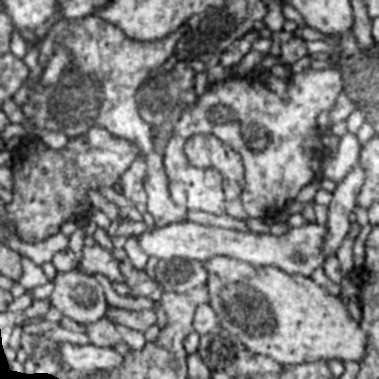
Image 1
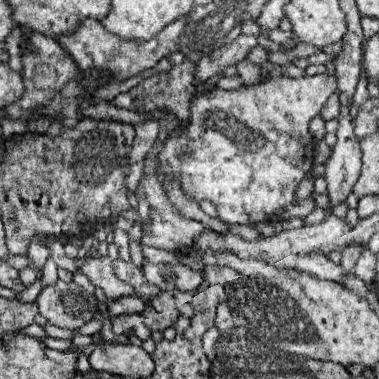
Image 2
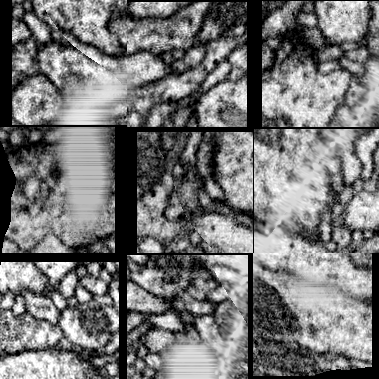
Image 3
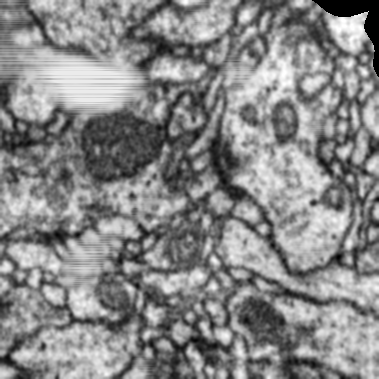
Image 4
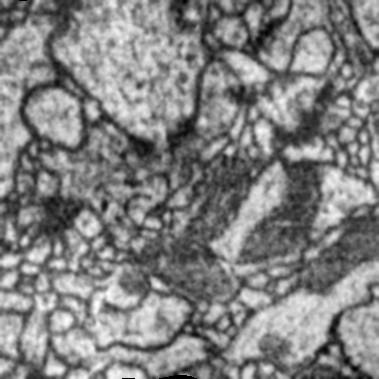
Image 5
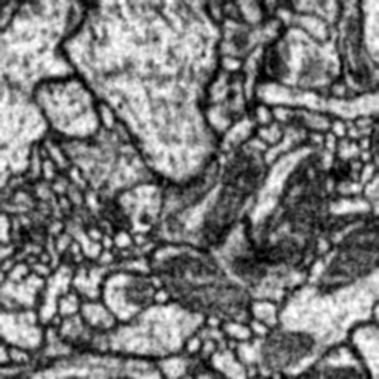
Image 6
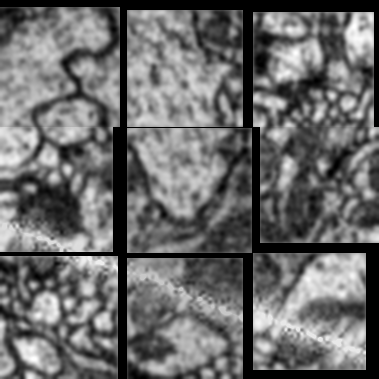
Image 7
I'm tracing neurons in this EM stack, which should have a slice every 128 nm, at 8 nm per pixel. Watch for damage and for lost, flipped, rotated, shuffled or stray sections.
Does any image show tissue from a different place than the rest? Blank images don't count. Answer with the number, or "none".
none

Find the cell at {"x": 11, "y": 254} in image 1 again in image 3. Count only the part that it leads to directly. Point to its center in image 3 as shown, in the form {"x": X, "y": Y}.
{"x": 44, "y": 308}

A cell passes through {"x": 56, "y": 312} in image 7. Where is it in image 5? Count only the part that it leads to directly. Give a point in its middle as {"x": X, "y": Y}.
{"x": 0, "y": 301}

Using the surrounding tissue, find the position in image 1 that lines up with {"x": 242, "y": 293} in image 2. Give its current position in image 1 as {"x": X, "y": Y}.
{"x": 227, "y": 298}

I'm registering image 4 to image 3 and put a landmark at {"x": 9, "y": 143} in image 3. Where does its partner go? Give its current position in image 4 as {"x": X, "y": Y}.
{"x": 18, "y": 129}

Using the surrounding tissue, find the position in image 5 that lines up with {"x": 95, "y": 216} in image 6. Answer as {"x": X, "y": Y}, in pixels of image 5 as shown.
{"x": 92, "y": 228}

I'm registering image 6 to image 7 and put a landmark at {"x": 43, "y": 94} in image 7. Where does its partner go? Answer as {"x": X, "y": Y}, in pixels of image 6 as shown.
{"x": 51, "y": 79}

